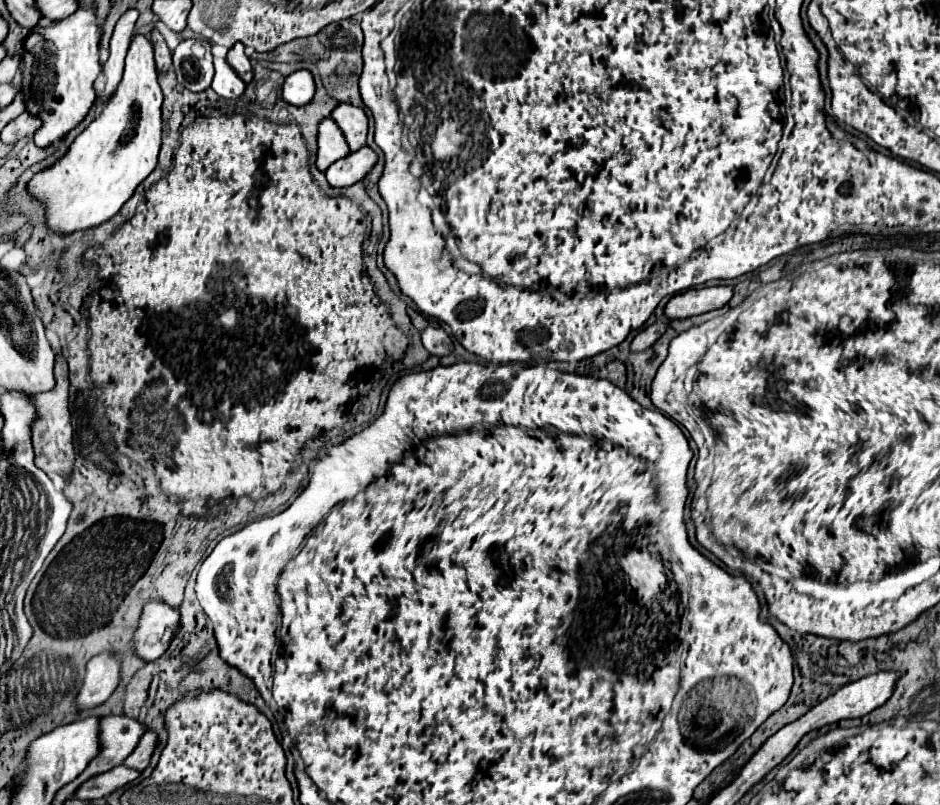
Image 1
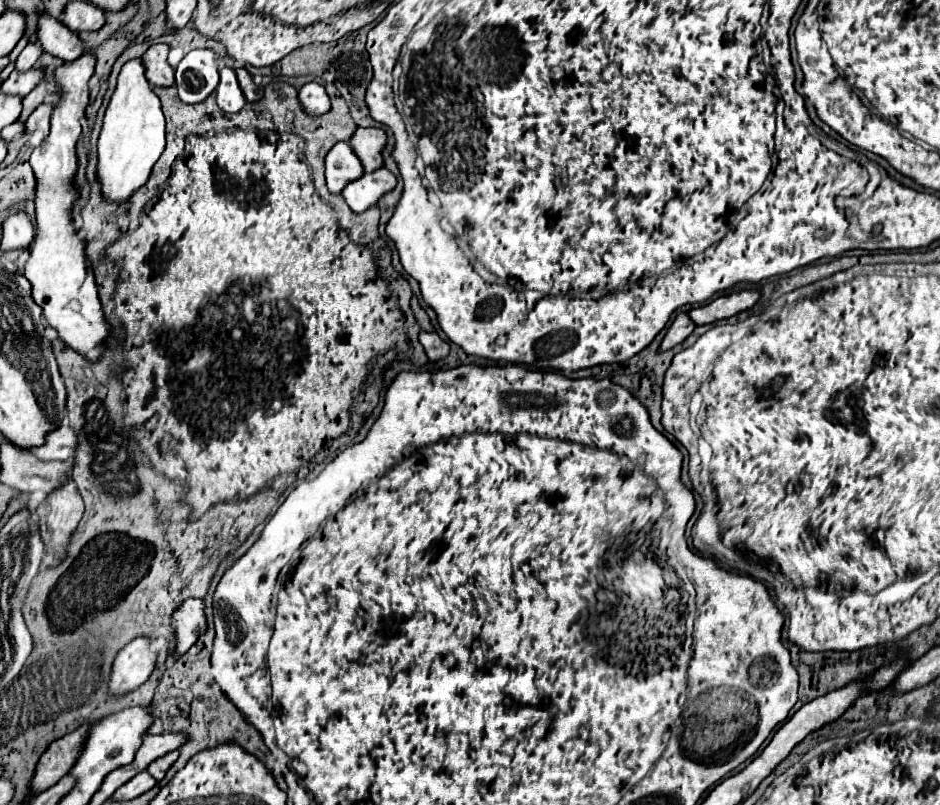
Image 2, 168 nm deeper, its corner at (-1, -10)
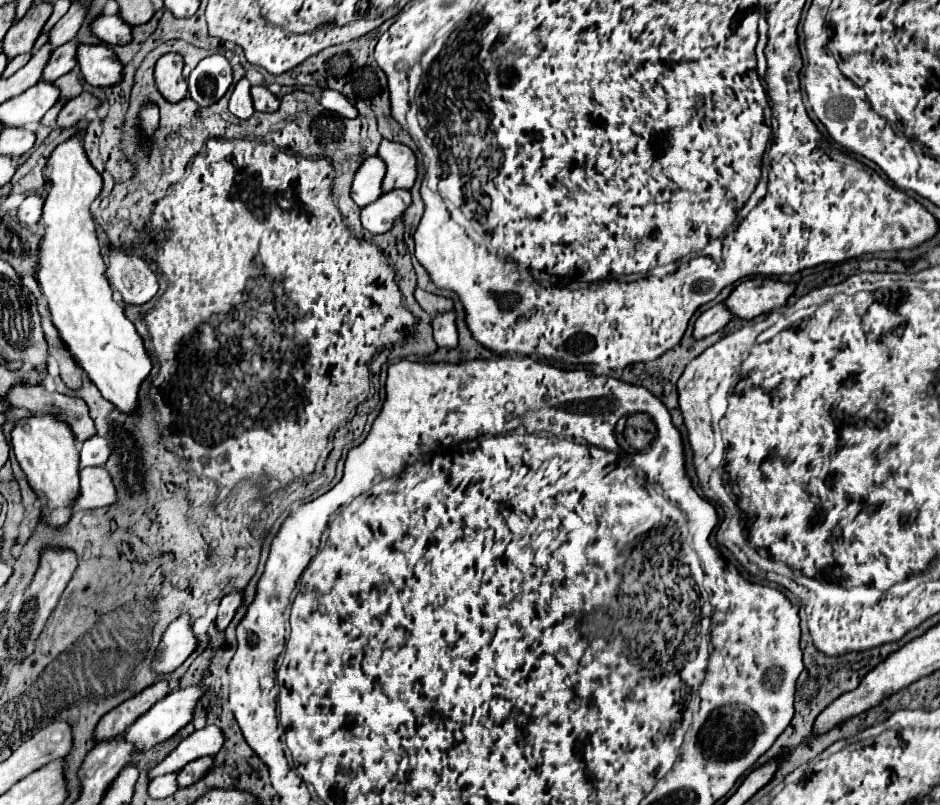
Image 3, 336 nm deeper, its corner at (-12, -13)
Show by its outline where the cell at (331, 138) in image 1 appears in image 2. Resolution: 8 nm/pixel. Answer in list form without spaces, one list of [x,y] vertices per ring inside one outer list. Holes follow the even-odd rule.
[[[337,142],[325,158],[325,182],[329,192],[339,194],[347,182],[357,180],[361,174],[363,166],[351,146],[347,142]]]

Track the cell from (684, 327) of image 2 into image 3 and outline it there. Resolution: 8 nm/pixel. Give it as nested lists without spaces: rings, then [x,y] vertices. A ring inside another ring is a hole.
[[[718,303],[718,305],[706,309],[706,311],[698,317],[698,321],[696,321],[696,325],[694,325],[694,339],[702,339],[702,337],[708,337],[708,335],[716,333],[716,331],[722,329],[732,317],[734,317],[732,311],[730,311],[724,303]]]

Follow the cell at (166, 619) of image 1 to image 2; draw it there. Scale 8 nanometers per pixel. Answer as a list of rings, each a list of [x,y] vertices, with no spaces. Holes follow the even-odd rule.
[[[189,598],[183,604],[179,604],[173,614],[173,632],[175,632],[175,648],[171,650],[171,660],[181,658],[195,640],[205,632],[205,614],[203,614],[203,600]]]

